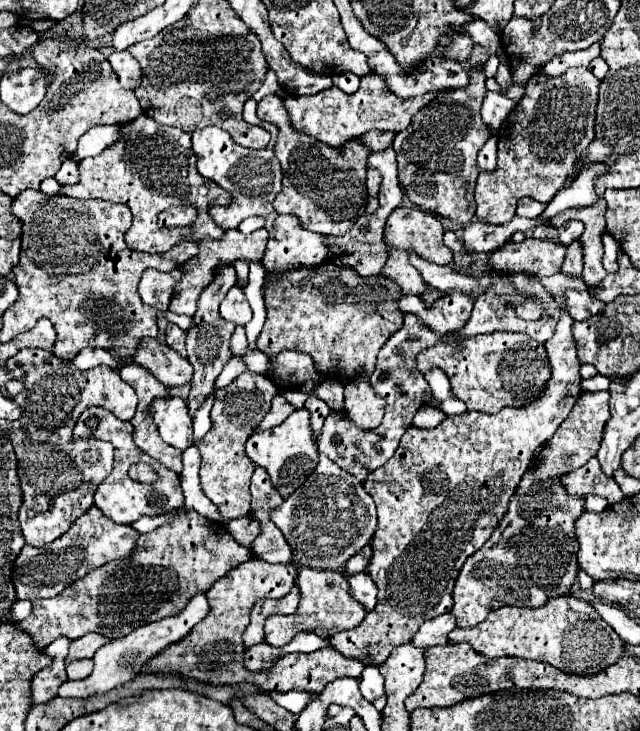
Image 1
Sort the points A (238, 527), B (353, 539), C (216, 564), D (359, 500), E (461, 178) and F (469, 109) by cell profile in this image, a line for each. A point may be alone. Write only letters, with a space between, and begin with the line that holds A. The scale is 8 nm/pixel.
A
B D
C
E F

